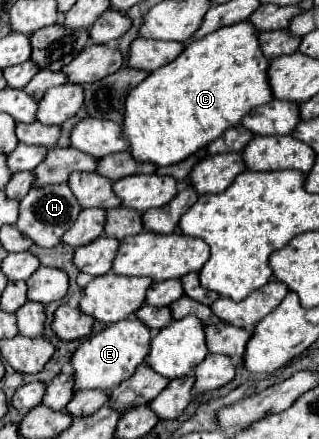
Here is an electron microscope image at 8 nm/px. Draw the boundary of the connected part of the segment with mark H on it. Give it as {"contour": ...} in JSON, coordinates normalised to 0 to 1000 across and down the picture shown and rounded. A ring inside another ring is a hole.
{"contour":[[[172,419],[172,424],[135,424],[135,428],[97,428],[91,442],[60,460],[60,501],[53,524],[97,542],[129,565],[166,565],[191,556],[191,538],[223,519],[248,487],[254,469],[241,465],[235,446],[223,442],[210,419]]]}

